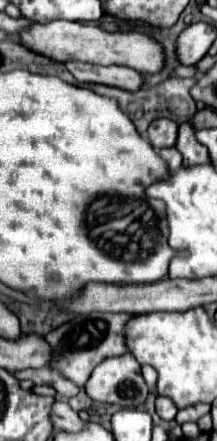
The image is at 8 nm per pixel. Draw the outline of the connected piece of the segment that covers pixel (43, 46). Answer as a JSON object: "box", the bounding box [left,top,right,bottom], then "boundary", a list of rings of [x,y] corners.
{"box":[22,21,166,73],"boundary":[[[52,21],[52,23],[36,23],[32,29],[22,33],[22,43],[34,53],[52,57],[56,61],[84,61],[94,65],[124,65],[134,67],[138,73],[160,73],[166,61],[164,45],[154,37],[138,31],[104,31],[92,23],[70,23],[70,21]]]}

